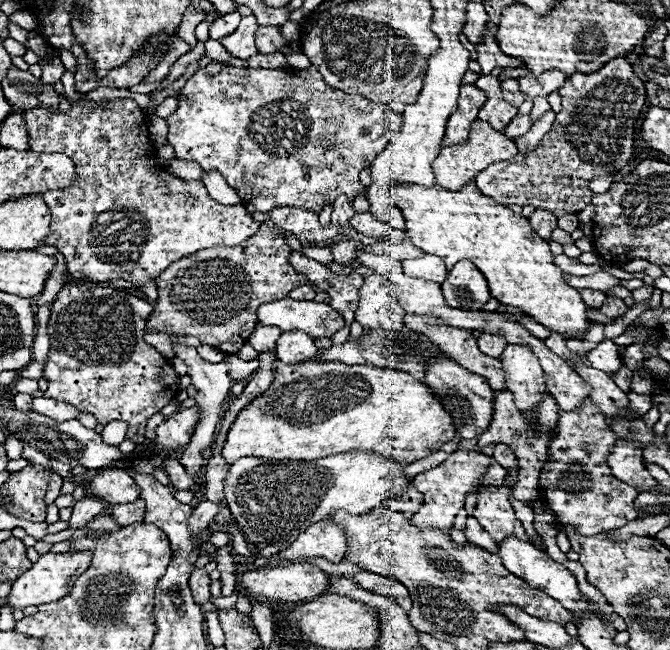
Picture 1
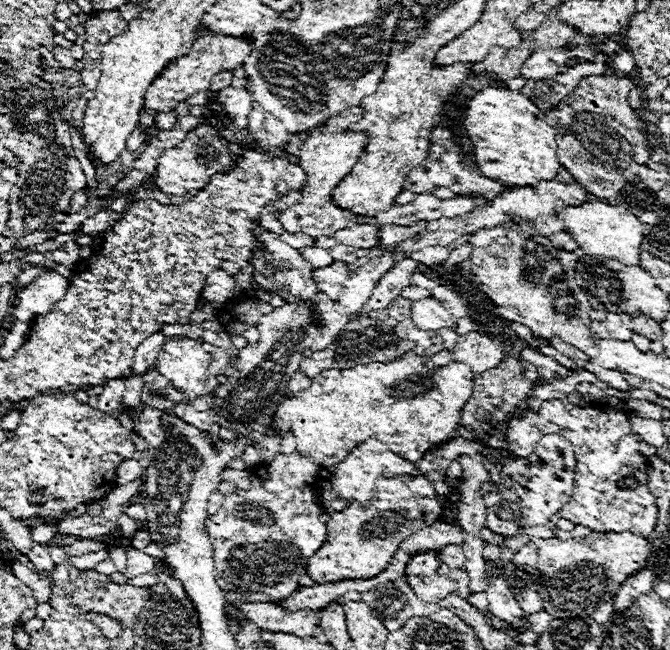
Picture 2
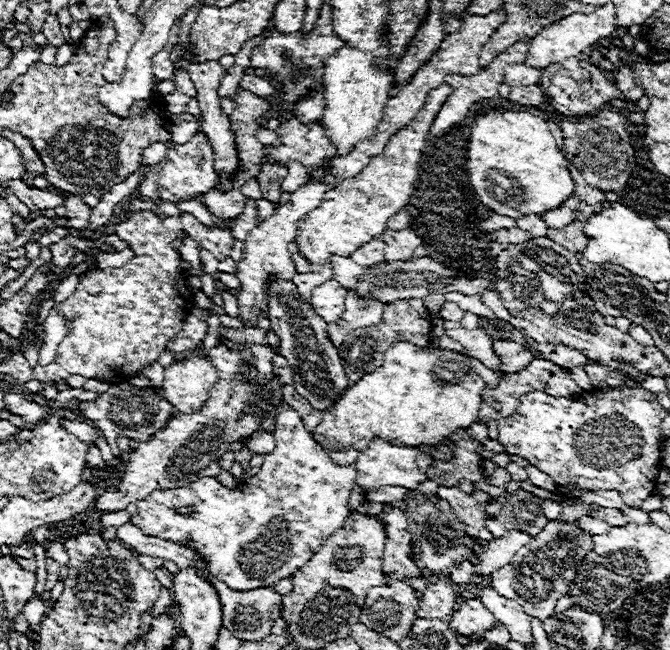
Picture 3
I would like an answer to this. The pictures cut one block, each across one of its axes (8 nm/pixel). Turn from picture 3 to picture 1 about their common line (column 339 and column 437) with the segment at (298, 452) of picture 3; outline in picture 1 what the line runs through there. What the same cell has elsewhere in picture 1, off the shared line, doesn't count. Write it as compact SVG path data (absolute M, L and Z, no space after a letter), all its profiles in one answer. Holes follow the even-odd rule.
M456 450L440 466L418 474L412 480L412 484L424 494L424 504L420 506L418 512L414 512L410 516L410 522L416 528L434 528L434 530L442 530L442 532L450 534L454 516L460 510L464 510L466 496L470 492L478 490L488 466L492 464L492 460L494 460L492 456L486 456L486 454L480 454L480 452L474 452L474 450Z

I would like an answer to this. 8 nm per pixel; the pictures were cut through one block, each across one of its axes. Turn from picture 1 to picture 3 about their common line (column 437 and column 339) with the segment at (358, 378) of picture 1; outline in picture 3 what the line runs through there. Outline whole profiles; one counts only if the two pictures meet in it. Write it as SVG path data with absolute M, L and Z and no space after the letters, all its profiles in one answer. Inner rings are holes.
M398 342L390 350L384 352L384 364L372 372L362 376L356 384L348 386L340 400L324 410L322 422L312 430L314 440L322 444L326 450L358 450L368 448L372 438L382 438L394 446L418 448L418 446L436 446L442 438L452 436L456 430L466 430L470 424L478 420L478 410L482 404L482 388L486 382L476 374L470 360L464 354L438 350L432 346L420 348L410 342Z

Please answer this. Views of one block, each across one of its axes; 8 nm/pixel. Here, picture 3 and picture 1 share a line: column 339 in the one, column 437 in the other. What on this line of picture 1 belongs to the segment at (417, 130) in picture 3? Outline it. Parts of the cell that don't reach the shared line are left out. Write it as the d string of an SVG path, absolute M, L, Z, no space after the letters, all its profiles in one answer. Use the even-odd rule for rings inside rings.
M394 184L392 200L406 218L406 234L410 236L410 242L424 252L434 252L436 256L442 256L446 270L450 270L460 260L470 260L488 280L492 298L520 308L522 312L526 312L536 322L550 328L552 332L558 332L566 338L578 338L578 340L584 338L584 334L592 326L592 322L588 320L590 306L584 304L576 288L564 282L562 270L554 264L554 254L550 252L550 244L534 236L526 218L514 214L510 208L502 204L496 204L494 200L484 196L474 184L466 184L458 192L448 192L440 186L426 188L416 184Z

